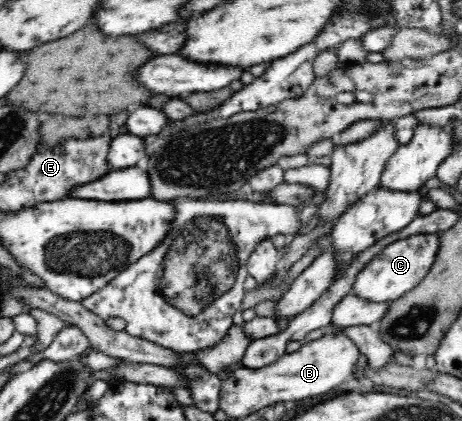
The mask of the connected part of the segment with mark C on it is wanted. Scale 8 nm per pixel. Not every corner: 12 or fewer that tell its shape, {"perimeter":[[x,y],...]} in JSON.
{"perimeter":[[440,237],[394,241],[356,277],[374,302],[412,290],[436,262]]}

